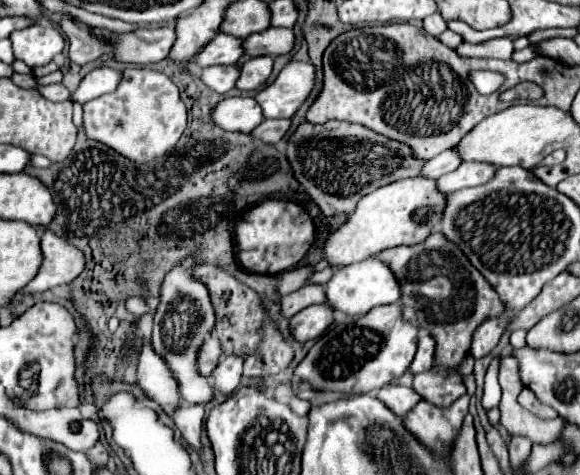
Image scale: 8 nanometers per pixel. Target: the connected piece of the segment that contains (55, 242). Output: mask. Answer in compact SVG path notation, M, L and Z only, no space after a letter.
M45 230L41 238L41 250L45 262L35 280L29 282L27 290L31 294L41 294L53 286L73 282L85 270L85 258L79 248L69 244L65 238L57 236L53 230Z

